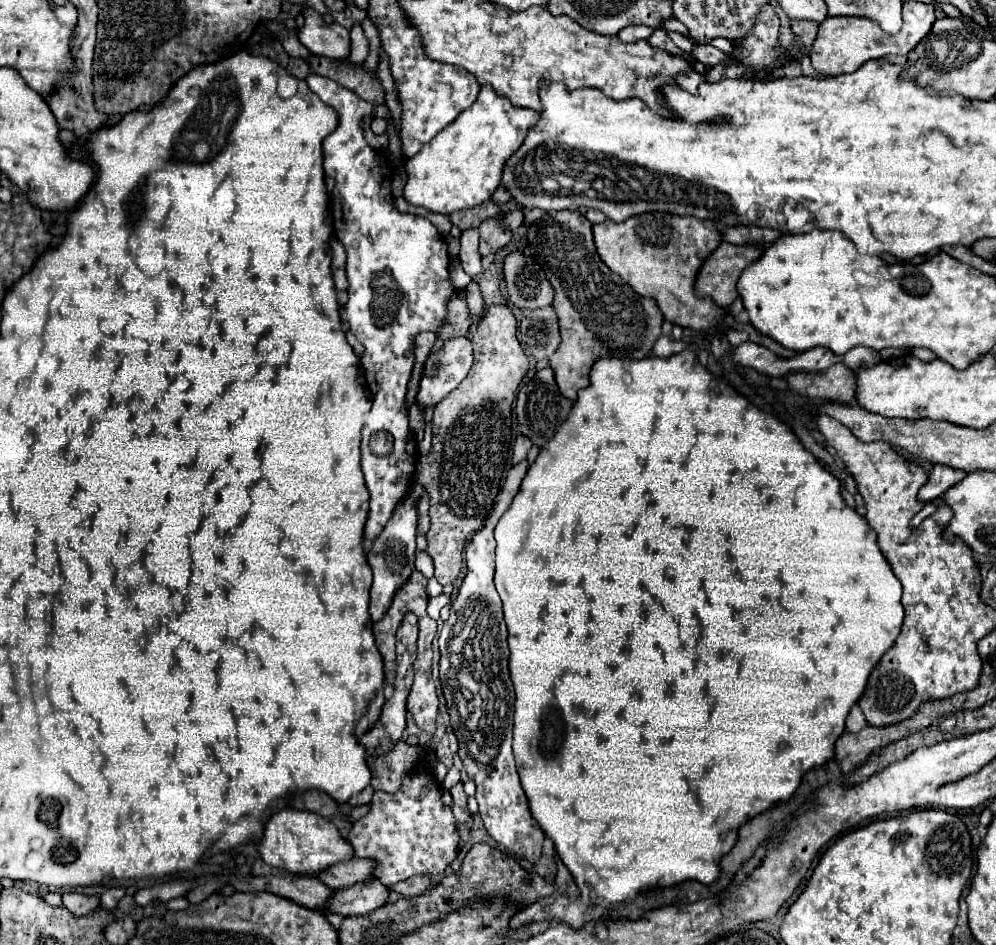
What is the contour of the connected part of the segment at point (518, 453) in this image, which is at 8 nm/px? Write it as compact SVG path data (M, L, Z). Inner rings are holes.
M518 436L516 438L516 444L514 444L514 456L512 456L512 464L520 464L524 458L526 458L526 454L528 454L528 450L530 450L530 440L526 440L524 436Z

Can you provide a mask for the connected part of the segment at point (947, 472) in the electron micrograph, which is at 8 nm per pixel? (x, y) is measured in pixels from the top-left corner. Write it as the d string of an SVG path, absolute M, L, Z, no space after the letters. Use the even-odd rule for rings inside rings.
M934 466L928 482L918 492L918 502L926 504L926 502L938 498L942 492L946 492L948 488L952 488L954 484L958 484L962 478L964 478L964 472L954 472L952 468Z

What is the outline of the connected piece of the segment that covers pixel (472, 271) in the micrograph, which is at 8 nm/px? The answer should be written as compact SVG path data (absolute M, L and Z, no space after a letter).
M470 228L470 230L464 230L462 236L460 236L460 242L462 242L462 248L460 248L460 260L462 260L462 268L466 270L466 274L470 276L476 276L482 272L482 266L480 266L480 252L478 252L478 230L476 228Z

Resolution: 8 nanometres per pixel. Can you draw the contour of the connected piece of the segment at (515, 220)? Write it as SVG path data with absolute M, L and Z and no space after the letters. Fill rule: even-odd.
M516 208L516 210L508 212L508 214L506 214L506 218L504 218L504 224L506 224L510 230L520 228L520 226L524 224L524 212L522 212L520 208Z

